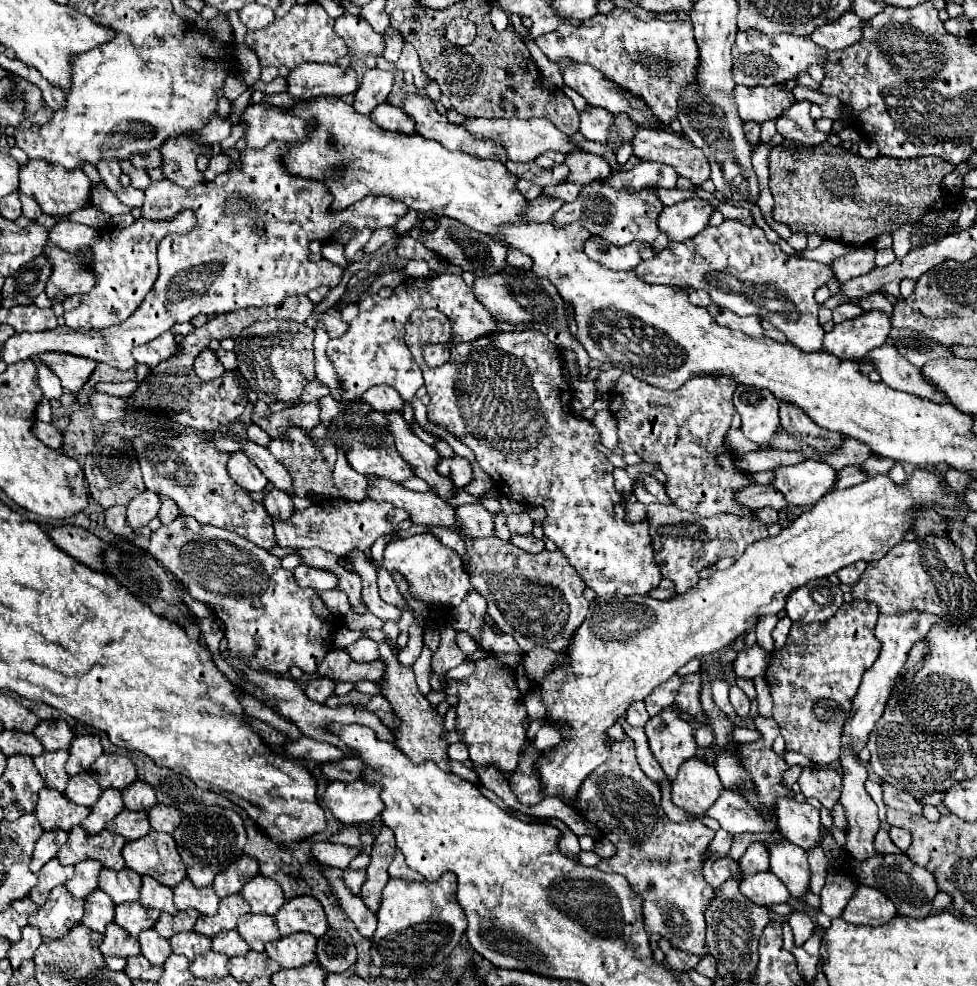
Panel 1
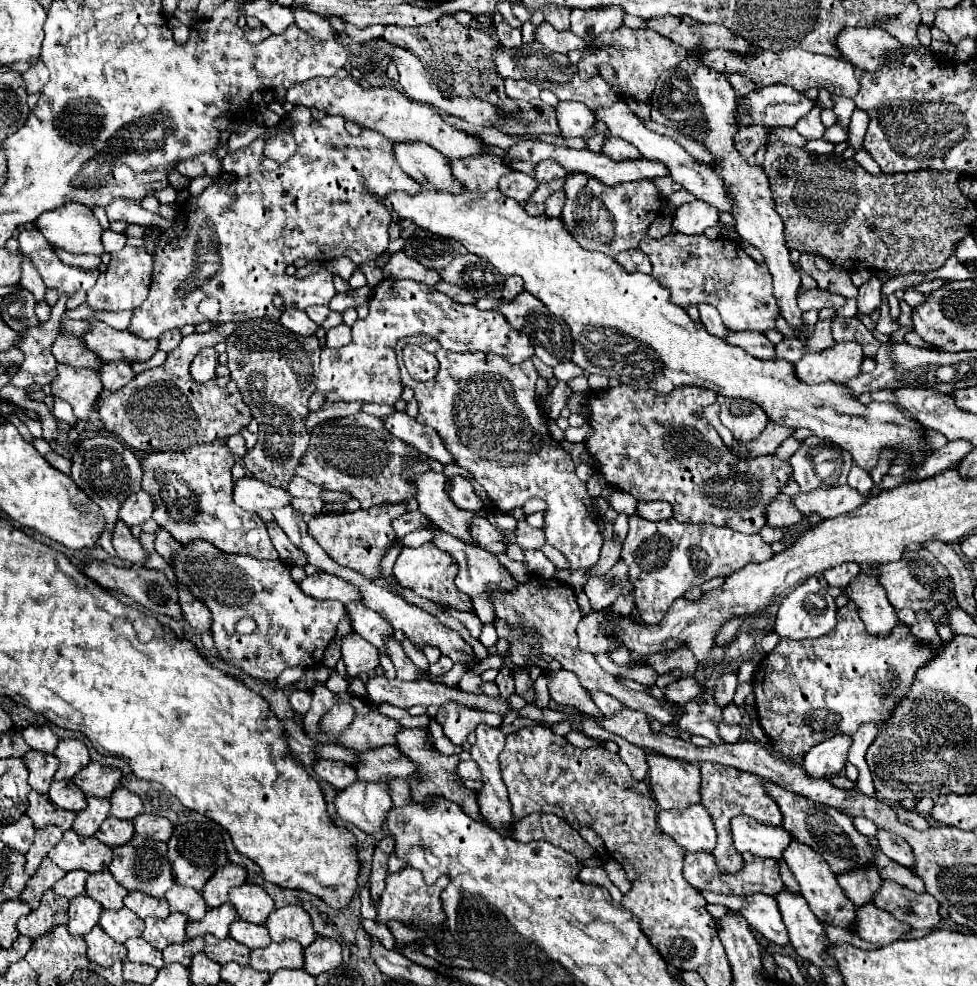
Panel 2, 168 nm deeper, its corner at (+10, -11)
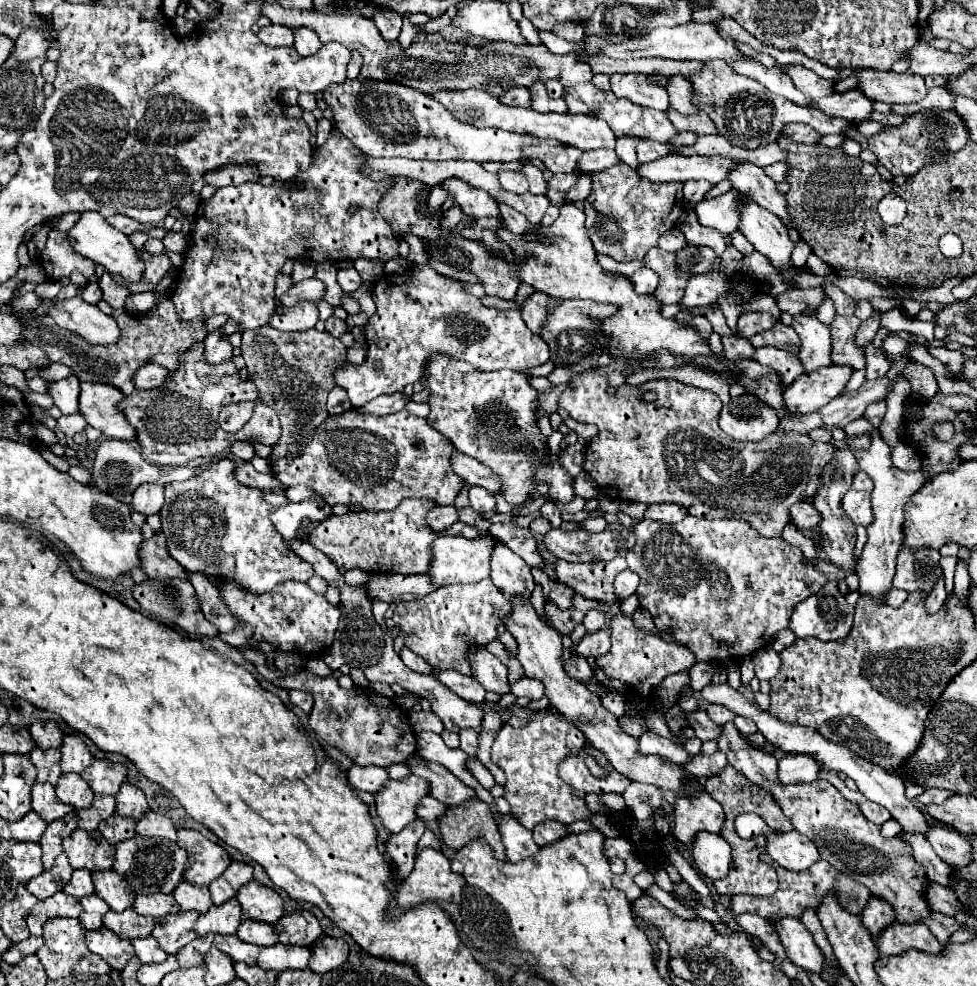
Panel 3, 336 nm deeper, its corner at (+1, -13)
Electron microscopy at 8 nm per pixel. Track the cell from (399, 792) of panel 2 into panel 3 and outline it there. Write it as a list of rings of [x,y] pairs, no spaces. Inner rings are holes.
[[[423,796],[419,806],[417,806],[417,818],[421,818],[421,820],[437,820],[439,814],[443,814],[445,810],[447,810],[447,806],[437,802],[435,798]]]

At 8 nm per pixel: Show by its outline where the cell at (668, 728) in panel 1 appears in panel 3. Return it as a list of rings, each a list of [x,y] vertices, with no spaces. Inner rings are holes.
[[[705,788],[703,794],[695,794],[695,798],[687,798],[685,794],[677,796],[673,804],[673,818],[675,818],[673,834],[683,844],[691,844],[693,836],[699,830],[719,834],[725,820],[723,808],[707,794]]]

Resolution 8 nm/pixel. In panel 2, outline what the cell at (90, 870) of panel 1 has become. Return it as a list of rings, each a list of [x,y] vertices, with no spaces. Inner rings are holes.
[[[74,870],[74,872],[66,872],[66,876],[62,880],[58,880],[54,884],[54,892],[72,900],[80,894],[84,894],[84,882],[86,882],[86,876],[88,872],[82,872],[82,870]]]

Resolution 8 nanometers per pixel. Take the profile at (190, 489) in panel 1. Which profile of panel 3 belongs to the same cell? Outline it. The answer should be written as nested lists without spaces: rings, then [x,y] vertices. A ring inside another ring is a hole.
[[[213,456],[207,468],[185,484],[189,490],[177,496],[181,502],[191,504],[165,504],[159,512],[167,548],[185,570],[207,574],[215,586],[221,578],[239,580],[239,584],[255,592],[271,592],[273,586],[285,578],[307,582],[315,574],[305,560],[299,560],[297,554],[287,548],[275,526],[271,526],[271,506],[263,500],[263,492],[235,482],[235,462],[231,458]]]

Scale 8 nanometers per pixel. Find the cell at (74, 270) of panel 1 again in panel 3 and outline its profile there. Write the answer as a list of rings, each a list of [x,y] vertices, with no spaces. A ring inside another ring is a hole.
[[[57,230],[49,232],[47,248],[41,254],[41,266],[43,266],[49,280],[61,280],[61,278],[71,276],[73,272],[79,272],[91,284],[97,282],[95,262],[75,254],[65,232],[57,232]]]

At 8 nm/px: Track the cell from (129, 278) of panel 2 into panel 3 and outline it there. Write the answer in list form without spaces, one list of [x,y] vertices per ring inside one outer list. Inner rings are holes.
[[[141,250],[139,258],[143,258],[145,264],[145,272],[143,272],[143,282],[149,284],[159,284],[159,280],[163,278],[163,274],[169,270],[169,258],[165,254],[151,254]]]

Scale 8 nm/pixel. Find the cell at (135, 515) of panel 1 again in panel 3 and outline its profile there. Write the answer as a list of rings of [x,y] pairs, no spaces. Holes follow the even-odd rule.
[[[143,484],[131,496],[131,506],[135,512],[153,516],[159,514],[163,506],[163,486],[159,484]]]

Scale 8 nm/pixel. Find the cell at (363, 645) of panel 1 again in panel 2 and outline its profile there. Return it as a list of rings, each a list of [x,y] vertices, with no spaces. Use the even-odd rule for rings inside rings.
[[[348,634],[342,638],[342,660],[346,662],[350,676],[370,674],[376,666],[380,666],[378,650],[372,644],[366,644],[366,640],[358,634]]]

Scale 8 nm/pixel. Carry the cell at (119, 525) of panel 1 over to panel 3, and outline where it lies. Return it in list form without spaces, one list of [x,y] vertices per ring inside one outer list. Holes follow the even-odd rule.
[[[157,532],[155,538],[143,542],[143,566],[141,570],[149,578],[185,578],[183,566],[167,554],[167,544],[163,532]]]

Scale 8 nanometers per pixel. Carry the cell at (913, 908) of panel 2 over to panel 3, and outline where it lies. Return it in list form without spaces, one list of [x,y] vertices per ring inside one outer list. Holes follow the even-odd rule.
[[[931,910],[931,918],[923,918],[923,924],[927,924],[927,928],[931,930],[931,934],[941,942],[947,944],[949,936],[959,928],[959,922],[947,914],[935,912]]]

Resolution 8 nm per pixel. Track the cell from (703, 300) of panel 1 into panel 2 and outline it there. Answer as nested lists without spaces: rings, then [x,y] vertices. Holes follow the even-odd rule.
[[[700,304],[698,308],[700,308],[700,320],[702,320],[704,328],[706,328],[710,334],[718,336],[718,338],[726,338],[728,330],[726,330],[726,326],[722,324],[722,318],[720,318],[718,310],[716,310],[714,306],[708,306],[708,304]]]

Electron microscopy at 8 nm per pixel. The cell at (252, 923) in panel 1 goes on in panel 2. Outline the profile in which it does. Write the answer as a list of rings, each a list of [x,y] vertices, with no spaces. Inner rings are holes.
[[[236,920],[232,926],[230,926],[230,936],[248,946],[250,950],[254,948],[260,948],[260,946],[268,946],[272,940],[270,940],[270,934],[266,932],[266,926],[262,924],[252,924],[252,922],[246,922],[246,920]]]

